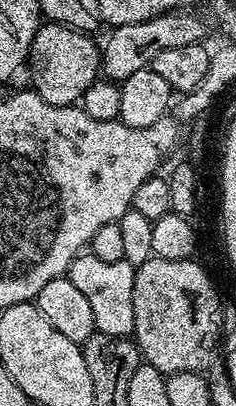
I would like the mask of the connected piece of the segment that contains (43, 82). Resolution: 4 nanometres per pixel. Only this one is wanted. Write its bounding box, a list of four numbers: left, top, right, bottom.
[28,22,100,106]

